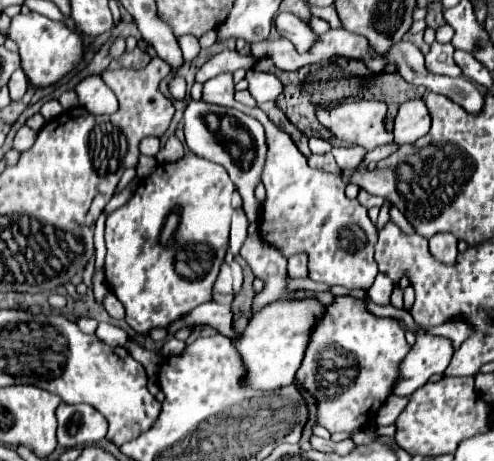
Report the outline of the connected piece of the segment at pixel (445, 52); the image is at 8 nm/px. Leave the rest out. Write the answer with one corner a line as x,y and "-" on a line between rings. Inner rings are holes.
434,41
434,43
430,45
428,55
426,55
426,69
432,71
432,73
438,73
438,75
460,77
462,71
460,71
460,67
454,63
452,53
454,53
454,47
452,47
450,43
442,45
442,43

